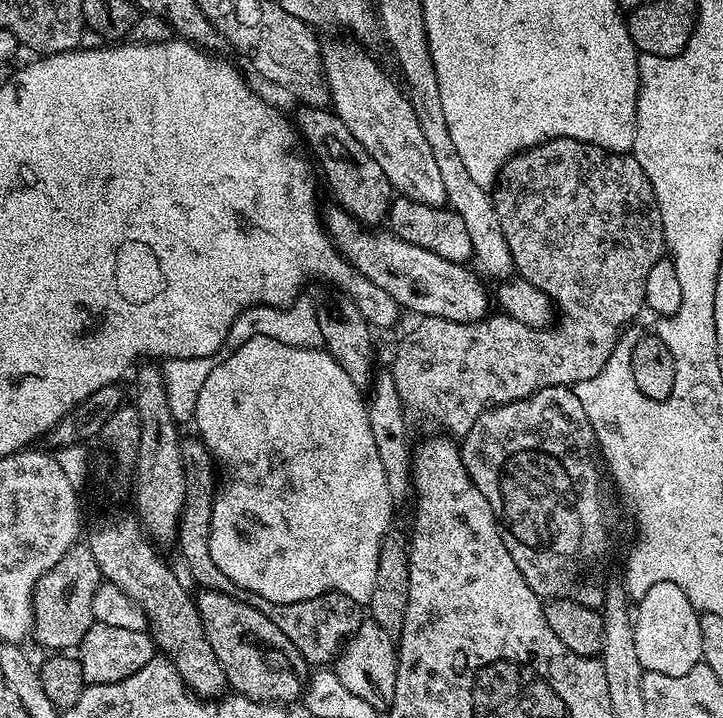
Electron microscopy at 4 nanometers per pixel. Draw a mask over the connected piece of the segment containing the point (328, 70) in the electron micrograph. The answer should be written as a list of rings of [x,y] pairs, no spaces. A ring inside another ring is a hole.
[[[336,40],[333,44],[325,43],[322,48],[331,111],[342,118],[342,122],[346,122],[346,130],[350,130],[350,134],[366,146],[370,158],[382,166],[382,174],[386,174],[400,196],[426,206],[445,207],[448,200],[441,171],[434,162],[433,151],[422,134],[407,95],[380,69],[370,53],[363,52],[368,50],[359,43],[351,43],[343,44]]]

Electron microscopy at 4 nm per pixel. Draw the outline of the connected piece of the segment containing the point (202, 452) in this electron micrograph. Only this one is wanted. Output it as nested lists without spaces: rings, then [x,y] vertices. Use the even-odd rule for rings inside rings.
[[[199,438],[181,439],[180,453],[182,454],[182,470],[186,470],[186,502],[184,513],[180,515],[180,527],[176,530],[175,543],[180,544],[180,556],[188,567],[188,572],[201,585],[201,589],[210,592],[233,591],[234,585],[218,566],[214,566],[214,558],[210,558],[208,545],[208,530],[212,523],[212,501],[218,487],[218,472],[214,461],[203,440]]]

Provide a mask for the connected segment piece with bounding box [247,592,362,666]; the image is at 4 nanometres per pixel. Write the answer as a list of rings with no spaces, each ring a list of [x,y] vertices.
[[[327,592],[313,600],[293,604],[275,604],[254,595],[249,595],[247,601],[250,606],[260,608],[262,614],[266,614],[266,618],[270,618],[270,622],[274,622],[274,626],[278,626],[286,638],[290,638],[305,662],[312,666],[331,665],[348,637],[359,630],[362,619],[361,605],[346,598],[346,594],[337,592]]]

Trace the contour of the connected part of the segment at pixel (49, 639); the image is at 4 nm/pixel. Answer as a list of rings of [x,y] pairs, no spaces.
[[[77,542],[72,545],[34,586],[32,595],[32,623],[35,639],[40,639],[48,650],[79,649],[82,638],[86,638],[86,630],[94,623],[92,607],[94,606],[94,590],[102,582],[98,562],[94,562],[94,554],[87,543]]]

